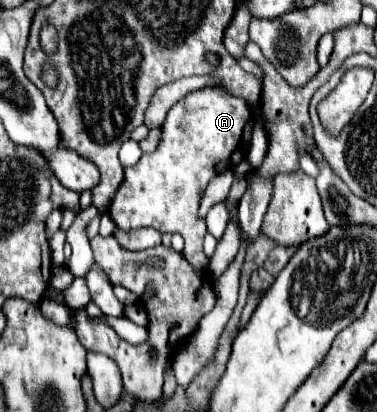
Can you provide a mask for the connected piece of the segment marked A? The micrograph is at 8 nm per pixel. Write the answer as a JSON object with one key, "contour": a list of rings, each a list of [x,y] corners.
{"contour":[[[221,89],[215,91],[193,91],[191,95],[183,97],[179,103],[175,103],[163,123],[163,137],[155,153],[143,155],[137,165],[125,169],[125,181],[123,187],[113,197],[113,203],[109,207],[109,215],[115,221],[119,229],[141,229],[141,227],[153,227],[159,233],[179,233],[185,239],[185,257],[193,263],[193,267],[207,271],[209,259],[203,253],[203,237],[207,233],[205,221],[197,217],[197,207],[203,195],[203,189],[213,179],[213,175],[223,173],[225,169],[233,169],[239,165],[247,153],[251,143],[251,111],[245,99],[229,95]]]}

